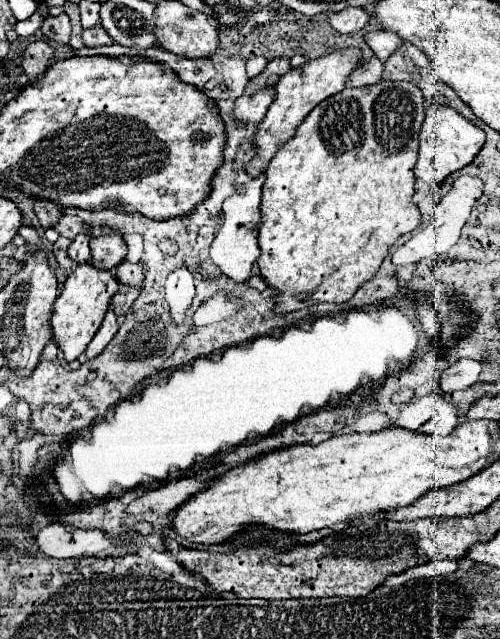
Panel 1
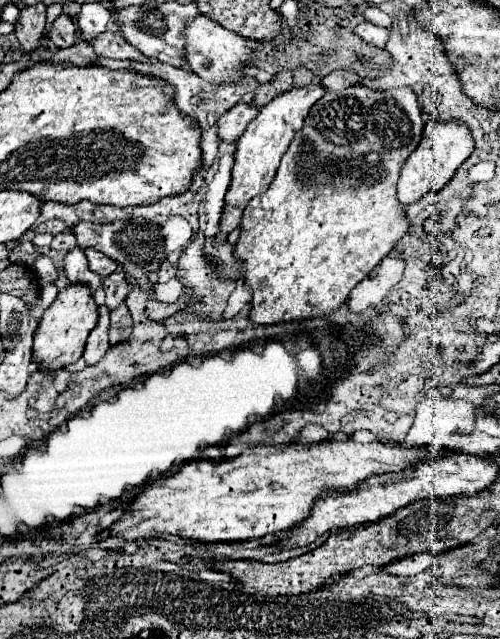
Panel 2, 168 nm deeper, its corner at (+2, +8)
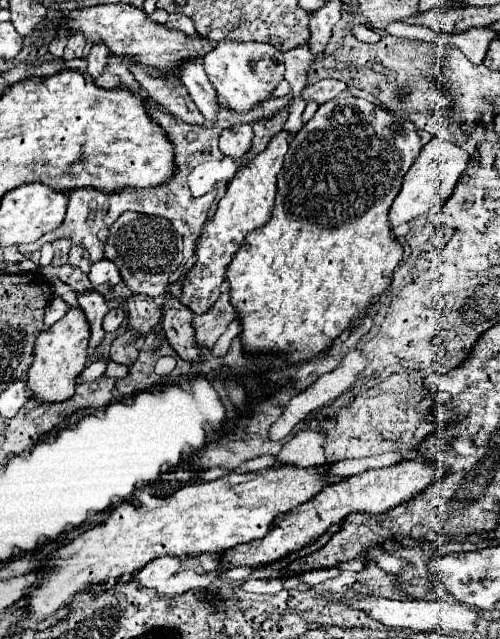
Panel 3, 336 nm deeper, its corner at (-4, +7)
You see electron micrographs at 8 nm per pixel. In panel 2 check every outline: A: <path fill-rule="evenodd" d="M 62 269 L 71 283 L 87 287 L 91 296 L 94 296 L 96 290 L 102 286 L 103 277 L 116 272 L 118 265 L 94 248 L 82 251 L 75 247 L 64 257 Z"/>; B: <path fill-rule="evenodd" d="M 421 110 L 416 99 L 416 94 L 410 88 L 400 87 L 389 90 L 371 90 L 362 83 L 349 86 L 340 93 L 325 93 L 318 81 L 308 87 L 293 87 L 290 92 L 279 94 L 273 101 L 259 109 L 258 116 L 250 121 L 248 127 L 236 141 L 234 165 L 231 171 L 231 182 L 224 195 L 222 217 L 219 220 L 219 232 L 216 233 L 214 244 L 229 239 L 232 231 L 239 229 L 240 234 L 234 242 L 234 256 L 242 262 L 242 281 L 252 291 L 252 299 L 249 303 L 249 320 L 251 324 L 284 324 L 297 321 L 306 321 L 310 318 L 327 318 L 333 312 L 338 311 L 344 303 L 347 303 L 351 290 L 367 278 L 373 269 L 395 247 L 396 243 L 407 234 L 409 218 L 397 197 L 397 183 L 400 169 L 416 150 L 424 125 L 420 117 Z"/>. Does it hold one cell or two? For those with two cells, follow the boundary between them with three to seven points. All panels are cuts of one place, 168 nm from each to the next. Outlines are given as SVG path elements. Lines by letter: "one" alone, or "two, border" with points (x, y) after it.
A: two, border (85, 251), (84, 254), (88, 266), (103, 276)
B: two, border (324, 92), (309, 108), (302, 127), (281, 155), (269, 185), (245, 206), (239, 228)

